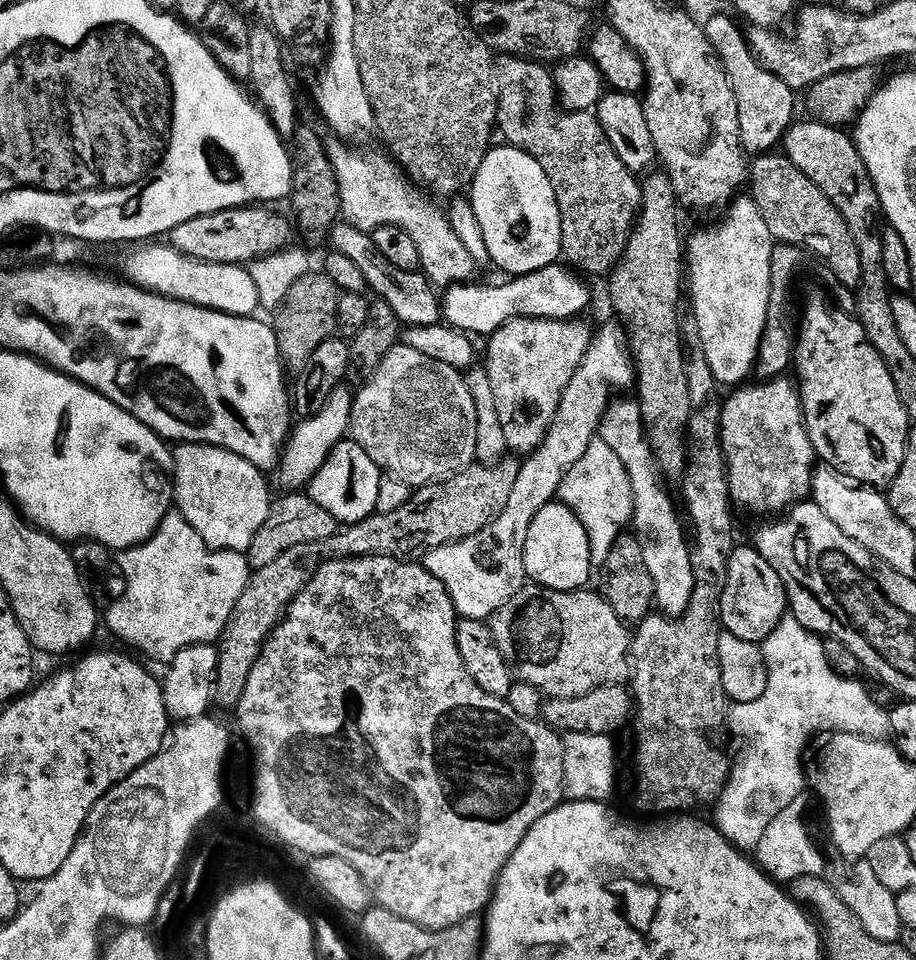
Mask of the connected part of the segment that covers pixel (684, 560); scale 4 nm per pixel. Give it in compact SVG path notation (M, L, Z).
M613 399L608 405L603 422L600 423L598 436L616 451L618 458L622 458L622 464L630 474L630 484L634 494L632 524L635 535L640 541L640 548L644 551L646 570L654 582L655 607L669 618L679 618L690 606L690 598L694 598L696 579L692 566L692 550L689 537L686 535L685 521L678 511L677 501L676 504L672 501L672 496L664 485L666 477L661 472L660 463L657 462L654 450L648 441L648 431L644 429L639 399Z

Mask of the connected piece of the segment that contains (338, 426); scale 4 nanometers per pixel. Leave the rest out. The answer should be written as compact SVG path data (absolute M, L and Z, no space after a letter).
M344 386L336 388L334 394L330 394L330 398L321 412L301 419L293 427L286 445L286 451L278 465L280 480L288 487L285 489L307 489L308 485L312 483L312 479L318 474L318 470L322 470L326 458L330 458L334 446L338 446L341 440L349 435L352 426L354 396L351 391L348 393L346 389L347 387Z

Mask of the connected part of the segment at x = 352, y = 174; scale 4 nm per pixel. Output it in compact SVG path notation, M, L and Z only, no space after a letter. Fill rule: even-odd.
M336 142L328 149L328 157L338 174L343 219L369 234L378 230L378 226L402 226L402 230L406 230L418 245L420 268L433 284L451 286L471 281L478 265L455 233L449 213L443 207L440 209L438 205L423 200L395 159L379 156L376 152L363 156L352 148L355 147Z

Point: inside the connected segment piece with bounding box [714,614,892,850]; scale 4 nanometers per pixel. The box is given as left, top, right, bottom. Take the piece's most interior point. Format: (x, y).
(804, 696)

